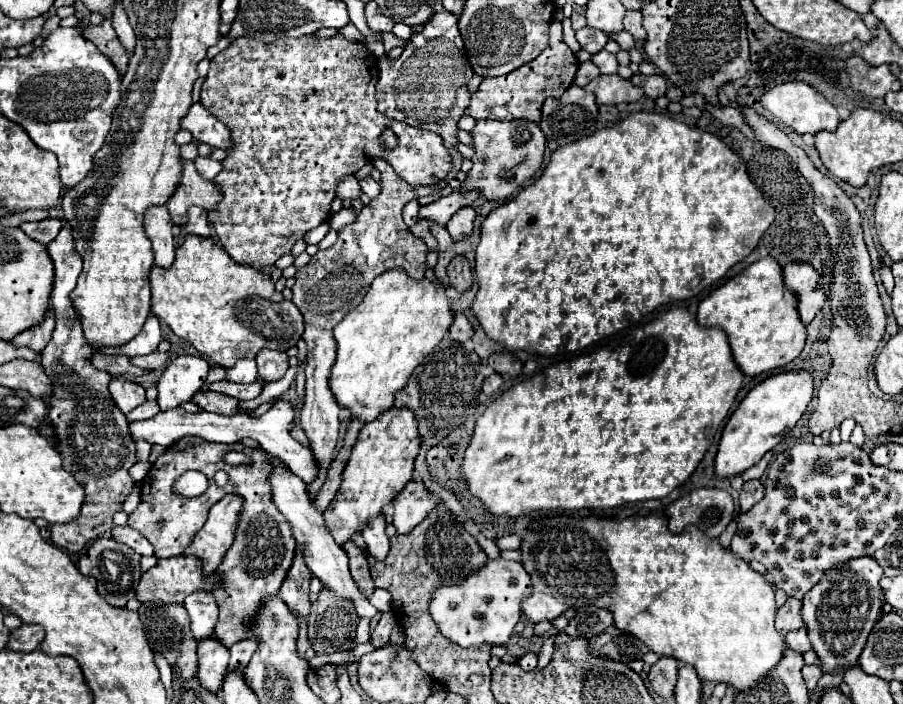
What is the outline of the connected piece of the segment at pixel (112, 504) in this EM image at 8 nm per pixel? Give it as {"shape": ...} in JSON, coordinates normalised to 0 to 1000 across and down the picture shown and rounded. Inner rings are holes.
{"shape":[[[76,318],[68,324],[68,330],[52,349],[52,355],[61,375],[56,440],[61,443],[63,455],[59,480],[45,500],[45,517],[61,548],[56,560],[54,597],[61,605],[61,616],[65,622],[65,645],[70,651],[70,665],[83,673],[85,682],[92,682],[92,693],[96,702],[94,716],[90,722],[90,733],[83,741],[56,747],[56,767],[61,776],[74,784],[87,784],[103,767],[121,759],[121,753],[125,750],[125,730],[136,722],[136,713],[145,702],[150,685],[141,673],[141,668],[150,659],[150,628],[145,625],[138,588],[127,577],[118,554],[118,545],[125,534],[116,526],[107,526],[101,517],[103,497],[92,480],[87,449],[76,426],[76,418],[81,415],[92,378],[90,364],[81,352]],[[81,767],[90,776],[81,776]]]}

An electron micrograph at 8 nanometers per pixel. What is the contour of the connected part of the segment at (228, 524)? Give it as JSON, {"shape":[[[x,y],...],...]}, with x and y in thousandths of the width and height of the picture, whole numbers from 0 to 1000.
{"shape":[[[254,702],[234,719],[231,736],[225,750],[216,759],[214,770],[207,776],[205,787],[218,790],[225,798],[225,813],[234,815],[245,801],[249,784],[260,767],[260,747],[265,741],[265,724],[269,722],[269,707],[265,702]]]}

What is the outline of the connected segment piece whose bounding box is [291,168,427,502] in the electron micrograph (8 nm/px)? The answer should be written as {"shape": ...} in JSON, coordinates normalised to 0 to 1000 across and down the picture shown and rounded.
{"shape":[[[424,239],[422,244],[422,276],[411,284],[398,304],[395,313],[386,321],[380,321],[375,327],[373,344],[362,352],[353,355],[349,364],[344,364],[344,372],[329,384],[327,389],[327,406],[324,412],[324,432],[331,438],[331,443],[338,452],[338,472],[336,483],[340,486],[340,548],[338,548],[338,571],[331,585],[333,608],[338,611],[342,622],[342,636],[351,653],[351,679],[340,690],[340,702],[344,713],[349,713],[349,702],[353,702],[362,668],[369,656],[369,642],[373,631],[373,611],[375,611],[375,585],[364,545],[362,534],[371,514],[371,480],[369,466],[373,457],[380,455],[384,440],[391,440],[402,420],[406,418],[411,401],[415,392],[433,384],[433,381],[446,381],[457,398],[471,395],[471,364],[473,349],[466,338],[462,338],[453,321],[446,315],[446,293],[464,281],[461,266],[455,261],[446,261],[446,256],[435,244],[435,239]]]}

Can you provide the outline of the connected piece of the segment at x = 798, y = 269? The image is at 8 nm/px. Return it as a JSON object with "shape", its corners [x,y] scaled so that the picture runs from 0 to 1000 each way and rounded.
{"shape":[[[872,375],[867,381],[867,398],[880,415],[887,457],[894,463],[914,432],[914,415],[907,409],[907,386],[896,375]]]}

